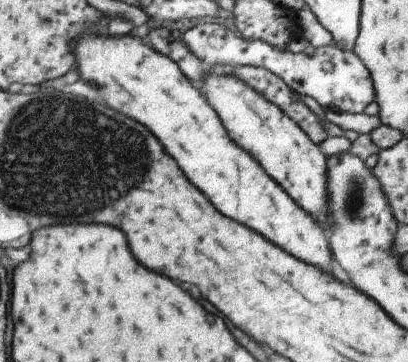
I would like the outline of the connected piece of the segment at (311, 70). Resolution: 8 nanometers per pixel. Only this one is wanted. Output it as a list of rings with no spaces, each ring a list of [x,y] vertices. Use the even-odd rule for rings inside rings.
[[[199,20],[194,27],[182,33],[180,41],[208,68],[252,65],[266,69],[276,77],[280,77],[290,90],[306,100],[312,99],[322,109],[357,114],[362,112],[370,101],[375,101],[370,74],[360,58],[354,52],[344,51],[332,42],[315,49],[312,57],[308,57],[304,53],[276,51],[274,47],[258,39],[242,39],[236,31],[231,31],[230,27],[226,29],[224,25],[206,22],[206,20]]]

